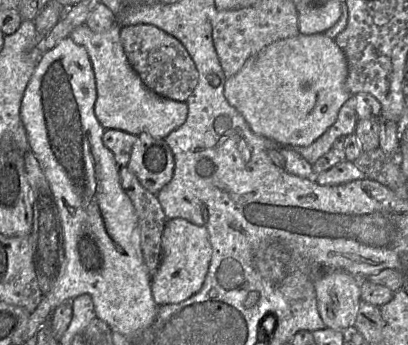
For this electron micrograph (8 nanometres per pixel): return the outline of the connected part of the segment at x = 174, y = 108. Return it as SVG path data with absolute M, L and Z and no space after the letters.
M116 21L102 33L95 33L87 24L83 24L70 34L76 44L86 49L93 67L97 89L95 116L105 129L121 130L136 136L149 134L154 138L165 139L185 122L187 103L159 96L144 85L128 61L121 44L120 29Z

